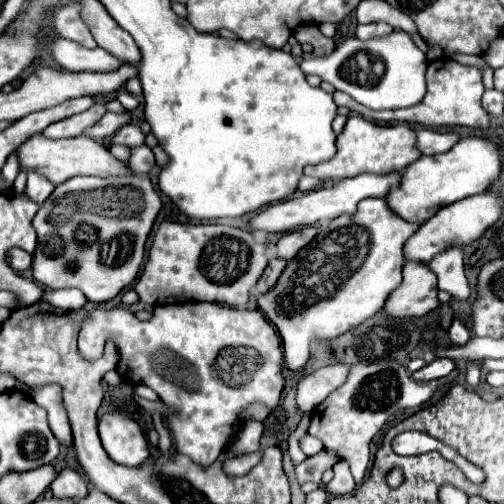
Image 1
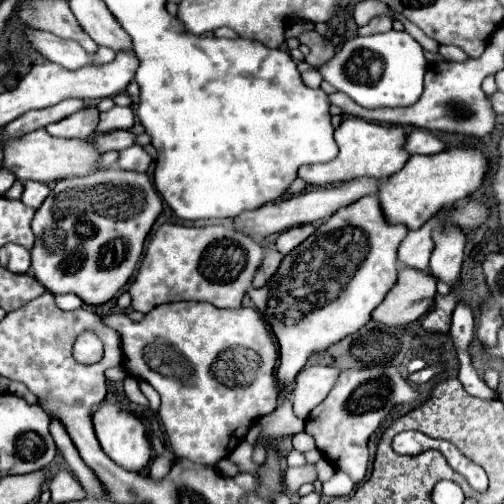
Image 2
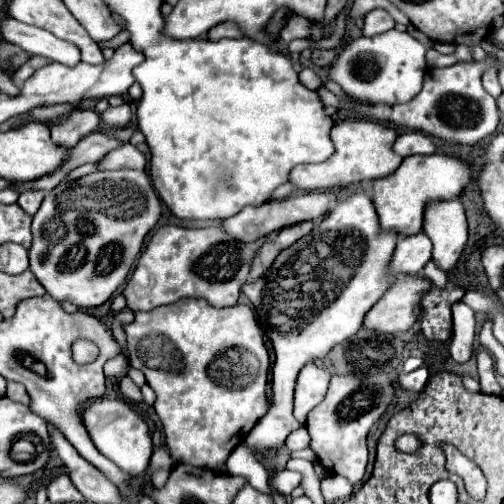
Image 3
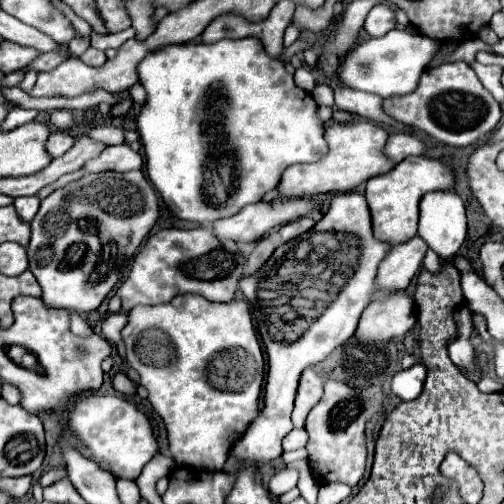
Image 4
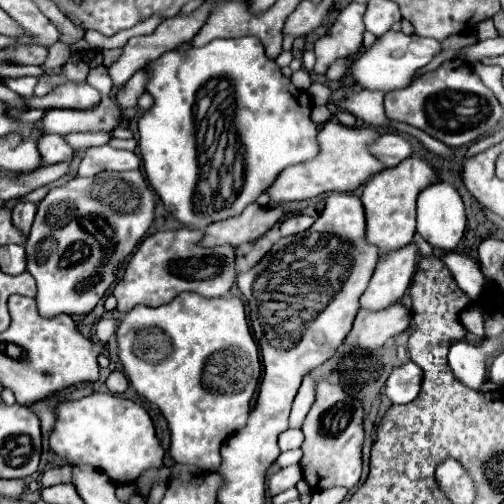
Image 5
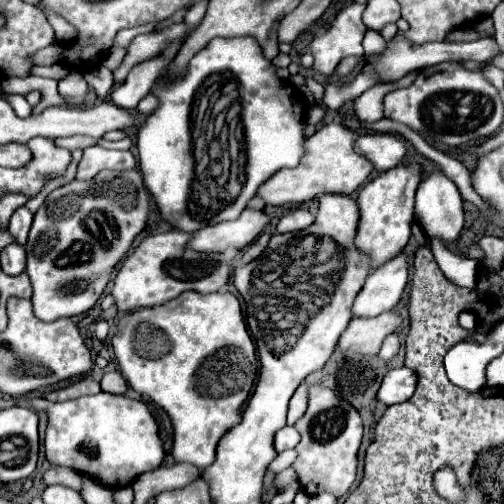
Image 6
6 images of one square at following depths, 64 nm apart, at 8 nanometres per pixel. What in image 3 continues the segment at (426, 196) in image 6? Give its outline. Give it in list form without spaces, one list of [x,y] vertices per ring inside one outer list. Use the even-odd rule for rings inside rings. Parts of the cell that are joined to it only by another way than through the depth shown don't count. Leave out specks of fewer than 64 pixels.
[[[460,198],[430,200],[424,210],[422,230],[432,240],[434,262],[450,274],[468,240],[466,214]]]

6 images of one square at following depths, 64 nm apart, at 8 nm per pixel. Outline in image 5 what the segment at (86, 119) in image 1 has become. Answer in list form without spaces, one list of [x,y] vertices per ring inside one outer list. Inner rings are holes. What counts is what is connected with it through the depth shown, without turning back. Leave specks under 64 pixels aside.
[[[44,134],[38,138],[38,152],[42,158],[42,166],[70,162],[74,154],[74,150],[64,142],[62,136],[52,136],[52,134]]]

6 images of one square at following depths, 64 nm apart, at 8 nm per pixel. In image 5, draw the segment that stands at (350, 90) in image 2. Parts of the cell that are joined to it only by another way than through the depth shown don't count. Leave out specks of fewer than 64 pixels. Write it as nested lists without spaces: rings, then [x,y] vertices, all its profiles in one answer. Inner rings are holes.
[[[386,32],[370,50],[362,50],[354,56],[350,64],[350,74],[354,82],[360,82],[368,90],[400,90],[406,88],[418,68],[424,68],[432,58],[436,58],[442,52],[442,46],[438,40],[432,38],[418,38],[418,36],[406,36],[402,32]]]

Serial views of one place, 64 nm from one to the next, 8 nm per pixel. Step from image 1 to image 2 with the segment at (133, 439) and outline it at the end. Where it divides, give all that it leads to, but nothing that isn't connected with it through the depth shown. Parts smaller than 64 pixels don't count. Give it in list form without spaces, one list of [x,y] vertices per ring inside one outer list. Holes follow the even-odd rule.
[[[102,402],[98,406],[98,410],[92,414],[92,426],[94,426],[96,438],[108,458],[112,458],[118,466],[122,466],[130,472],[144,472],[146,470],[146,466],[150,464],[150,458],[152,458],[152,446],[148,442],[144,424],[134,414],[130,414],[128,410],[124,410],[118,404]]]

